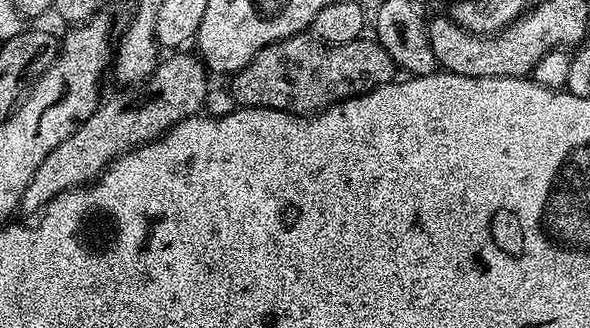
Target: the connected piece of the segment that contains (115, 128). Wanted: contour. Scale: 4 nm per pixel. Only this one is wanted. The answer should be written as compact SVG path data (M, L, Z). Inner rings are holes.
M188 52L173 53L165 62L163 59L147 82L121 89L124 91L109 102L101 101L96 111L38 164L38 172L34 172L34 180L30 180L20 201L19 213L39 215L62 192L95 182L115 158L161 138L174 124L197 117L210 89L210 74L195 53L184 53Z

